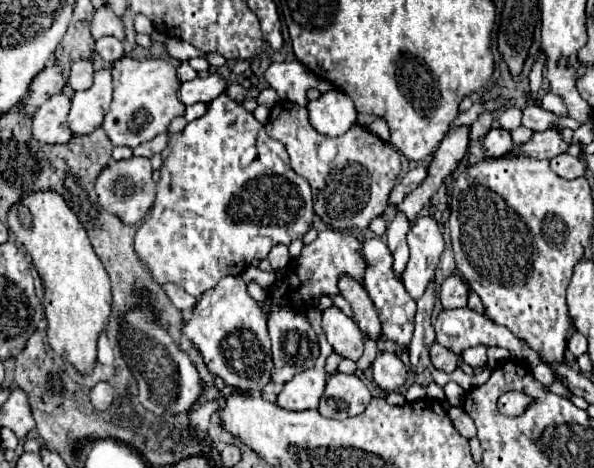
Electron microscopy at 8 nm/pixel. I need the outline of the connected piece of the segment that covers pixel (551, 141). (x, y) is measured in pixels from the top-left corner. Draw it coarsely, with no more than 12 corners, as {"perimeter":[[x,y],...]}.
{"perimeter":[[535,132],[529,142],[517,144],[503,158],[529,154],[551,160],[565,152],[561,132]]}

